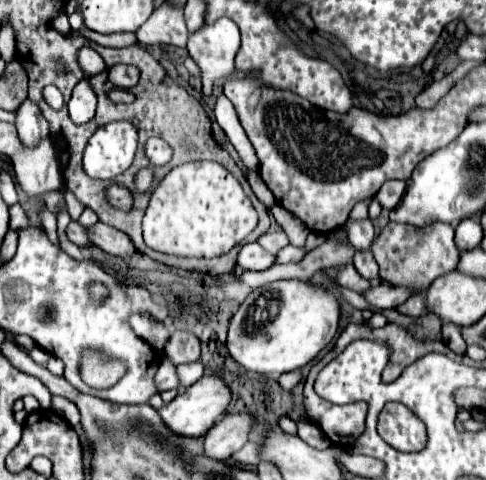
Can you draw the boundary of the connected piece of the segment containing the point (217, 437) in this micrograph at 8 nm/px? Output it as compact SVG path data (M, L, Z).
M228 414L216 422L204 436L204 456L212 460L228 460L248 442L252 420L248 414Z

